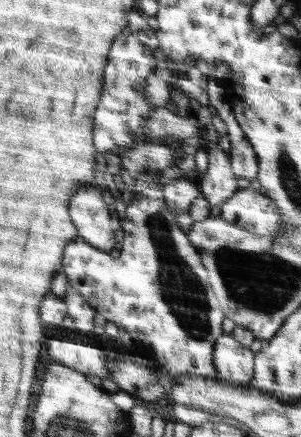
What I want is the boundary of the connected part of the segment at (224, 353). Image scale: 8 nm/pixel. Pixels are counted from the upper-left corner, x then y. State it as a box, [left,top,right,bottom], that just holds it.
[213,333,255,384]

